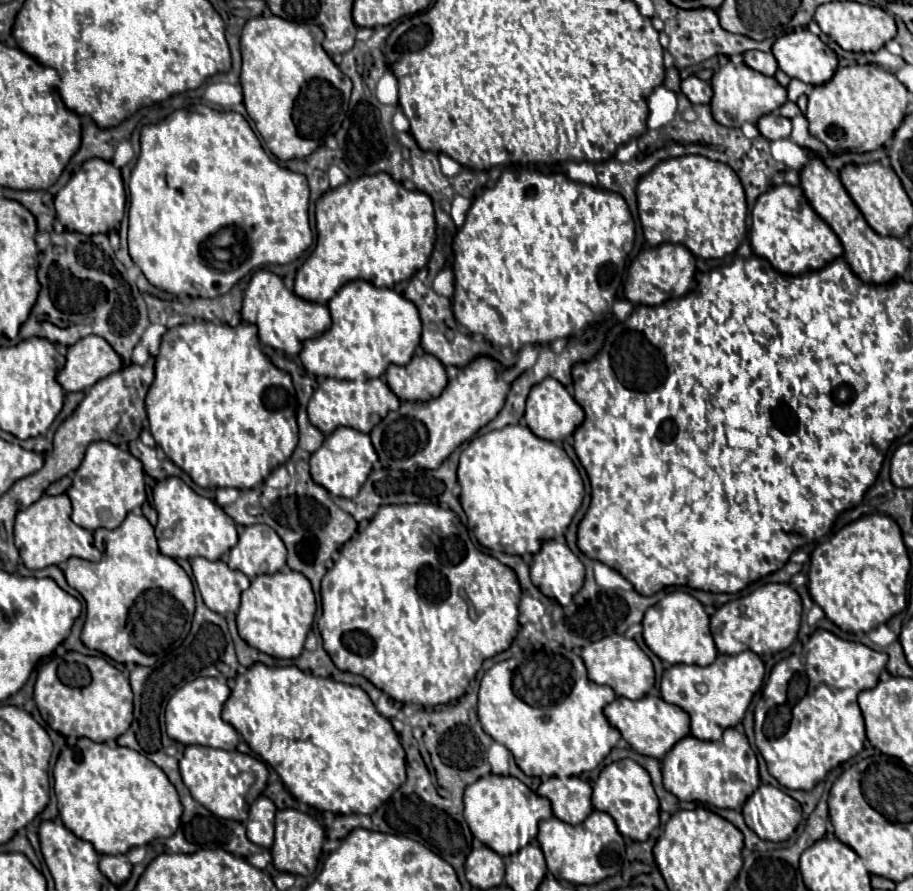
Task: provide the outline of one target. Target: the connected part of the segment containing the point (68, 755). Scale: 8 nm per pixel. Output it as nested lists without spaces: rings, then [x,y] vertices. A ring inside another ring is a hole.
[[[78,738],[74,748],[62,748],[52,772],[58,810],[64,826],[80,840],[90,842],[98,854],[126,854],[132,846],[142,846],[158,836],[172,836],[180,826],[182,804],[168,776],[146,756],[118,744],[96,744],[88,738]]]

